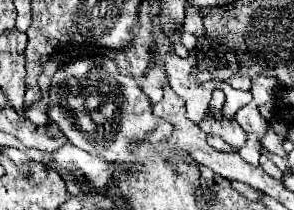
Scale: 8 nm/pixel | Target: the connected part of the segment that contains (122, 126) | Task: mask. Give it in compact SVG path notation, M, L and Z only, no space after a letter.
M77 58L65 64L55 74L49 96L51 122L61 128L71 144L95 156L135 160L137 154L133 146L137 146L137 140L159 144L173 130L171 124L153 116L151 104L137 82L129 76L121 76L117 64L109 58Z

